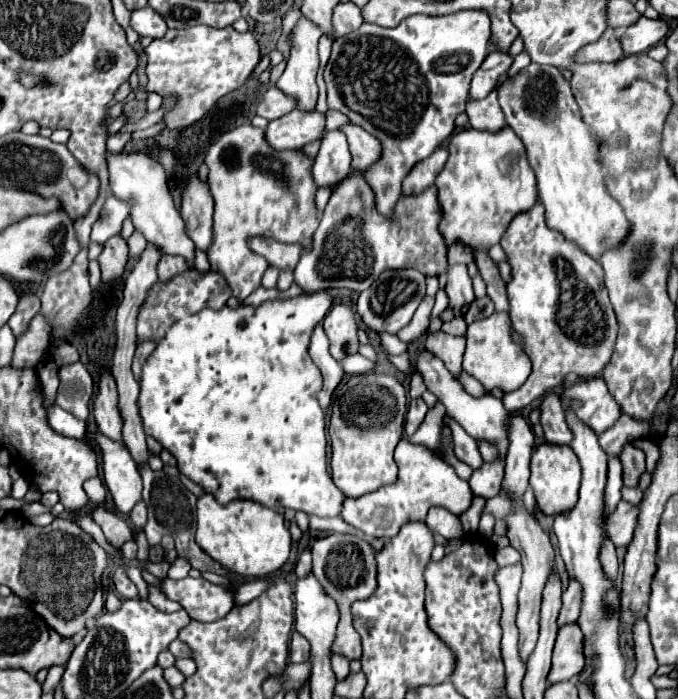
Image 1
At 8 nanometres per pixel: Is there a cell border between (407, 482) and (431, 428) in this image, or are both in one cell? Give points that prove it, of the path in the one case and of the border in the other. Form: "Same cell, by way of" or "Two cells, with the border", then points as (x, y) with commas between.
Two cells, with the border (407, 436), (409, 441), (426, 445), (432, 452), (437, 453), (444, 462), (447, 462), (454, 468), (456, 474), (461, 479), (468, 481)

